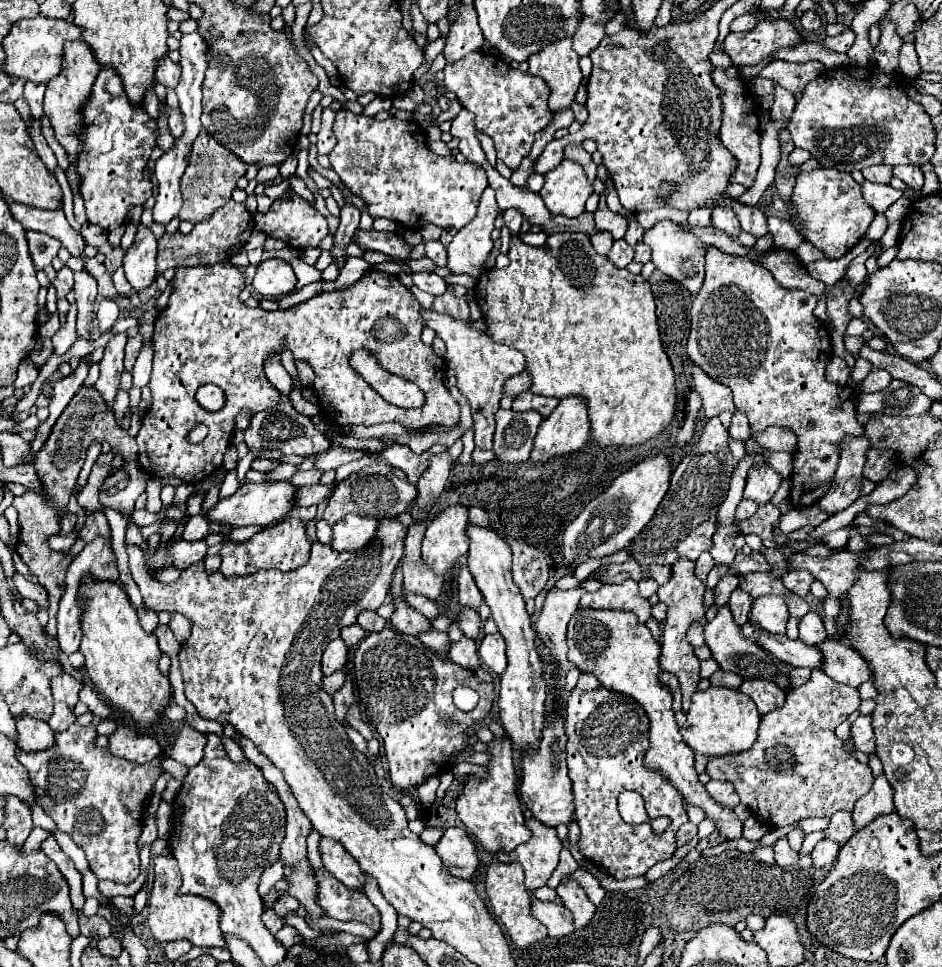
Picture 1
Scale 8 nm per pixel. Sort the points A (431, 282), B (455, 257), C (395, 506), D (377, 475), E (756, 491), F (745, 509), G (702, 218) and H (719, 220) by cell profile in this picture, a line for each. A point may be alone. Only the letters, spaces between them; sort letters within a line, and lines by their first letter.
A
B
C D
E
F
G
H

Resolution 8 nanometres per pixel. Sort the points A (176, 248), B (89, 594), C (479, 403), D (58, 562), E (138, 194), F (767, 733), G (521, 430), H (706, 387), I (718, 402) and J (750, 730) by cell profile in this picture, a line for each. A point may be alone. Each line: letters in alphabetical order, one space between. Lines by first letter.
A
B
C
D
E
F
G
H I
J

